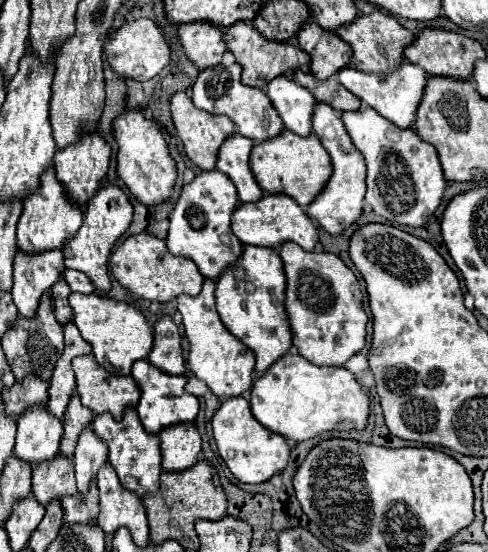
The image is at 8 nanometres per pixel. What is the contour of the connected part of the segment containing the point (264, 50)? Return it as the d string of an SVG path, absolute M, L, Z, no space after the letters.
M237 22L229 28L225 28L225 44L235 54L237 62L243 66L243 82L253 88L265 88L273 78L285 76L289 72L295 72L303 66L311 64L311 56L303 52L299 46L285 44L285 42L273 42L263 38L251 22Z

